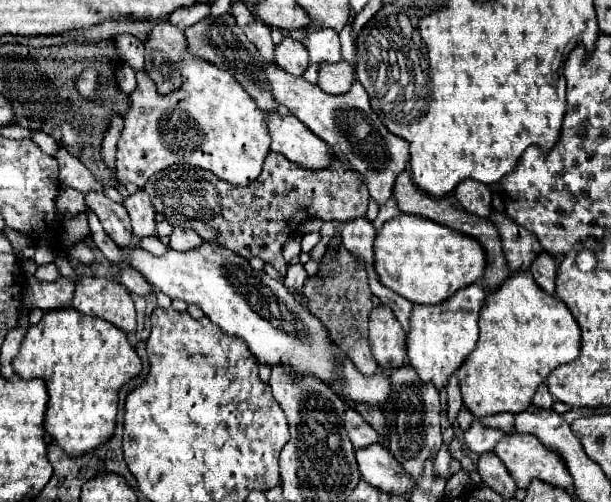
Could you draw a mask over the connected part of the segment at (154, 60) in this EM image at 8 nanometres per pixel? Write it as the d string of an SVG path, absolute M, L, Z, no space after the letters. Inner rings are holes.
M159 21L145 41L145 71L155 81L159 93L171 93L181 87L181 75L177 63L185 51L187 41L169 21Z

